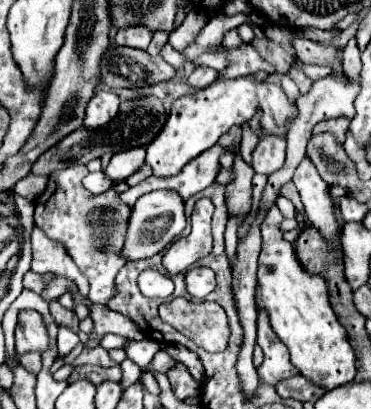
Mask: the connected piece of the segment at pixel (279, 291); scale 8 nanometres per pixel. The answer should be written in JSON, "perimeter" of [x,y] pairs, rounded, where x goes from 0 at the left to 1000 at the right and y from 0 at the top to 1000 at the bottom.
{"perimeter":[[[733,499],[701,548],[706,611],[695,631],[690,748],[695,763],[722,768],[739,817],[782,856],[782,880],[809,905],[809,914],[836,924],[846,939],[895,954],[954,929],[954,856],[938,841],[927,797],[911,787],[911,773],[895,758],[879,685],[814,650],[792,597],[765,587],[765,567],[755,562],[760,538],[760,518],[744,499]]]}

